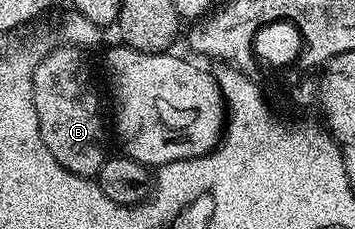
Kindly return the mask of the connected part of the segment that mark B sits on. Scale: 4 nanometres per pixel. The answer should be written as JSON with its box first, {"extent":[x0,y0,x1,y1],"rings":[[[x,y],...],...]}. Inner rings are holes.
{"extent":[33,43,109,179],"rings":[[[63,43],[60,46],[60,49],[52,48],[41,58],[33,75],[33,103],[37,107],[37,127],[41,131],[45,147],[49,147],[53,159],[57,159],[57,163],[61,163],[65,171],[73,171],[79,177],[91,179],[107,162],[109,129],[108,126],[107,129],[103,126],[103,113],[99,110],[99,93],[95,90],[95,77],[91,74],[91,65],[82,53],[84,50],[71,43]]]}

